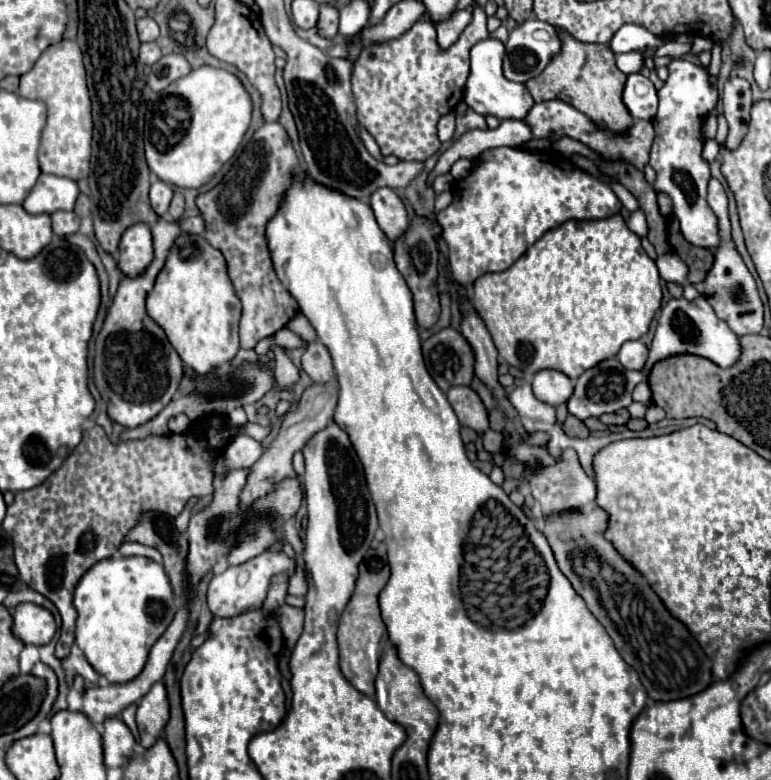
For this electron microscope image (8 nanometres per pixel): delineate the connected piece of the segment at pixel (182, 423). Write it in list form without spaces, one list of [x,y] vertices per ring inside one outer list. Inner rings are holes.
[[[180,414],[180,416],[174,416],[170,422],[168,422],[168,428],[170,428],[170,432],[186,432],[188,428],[190,428],[190,420],[188,420],[188,416],[184,416],[184,414]]]

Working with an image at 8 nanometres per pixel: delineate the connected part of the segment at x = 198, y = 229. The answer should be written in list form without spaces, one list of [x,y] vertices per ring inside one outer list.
[[[196,216],[196,218],[182,218],[180,226],[188,234],[204,234],[204,220],[200,220],[200,216]]]

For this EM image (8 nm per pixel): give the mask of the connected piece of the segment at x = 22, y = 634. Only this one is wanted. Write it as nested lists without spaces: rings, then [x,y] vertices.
[[[18,604],[14,612],[12,632],[24,644],[46,646],[56,632],[54,616],[36,604]]]

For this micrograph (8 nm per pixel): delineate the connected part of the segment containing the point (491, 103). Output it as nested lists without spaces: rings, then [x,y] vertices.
[[[486,38],[470,50],[470,78],[466,82],[464,102],[482,116],[496,116],[498,120],[524,120],[534,106],[526,84],[516,84],[504,76],[502,70],[504,44],[496,38]]]

